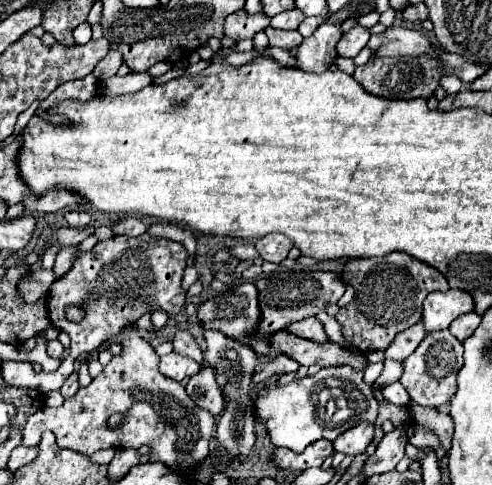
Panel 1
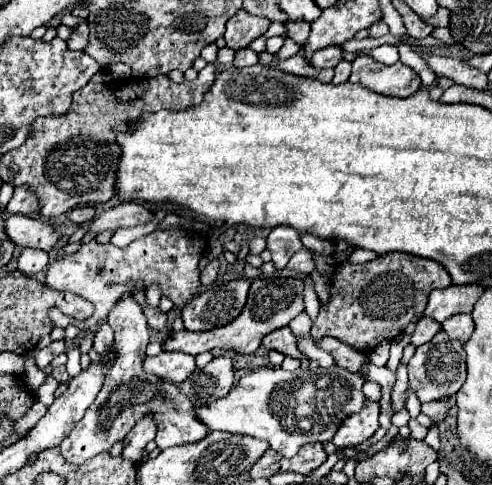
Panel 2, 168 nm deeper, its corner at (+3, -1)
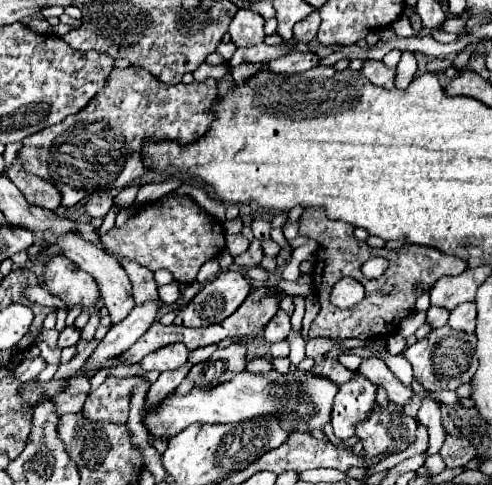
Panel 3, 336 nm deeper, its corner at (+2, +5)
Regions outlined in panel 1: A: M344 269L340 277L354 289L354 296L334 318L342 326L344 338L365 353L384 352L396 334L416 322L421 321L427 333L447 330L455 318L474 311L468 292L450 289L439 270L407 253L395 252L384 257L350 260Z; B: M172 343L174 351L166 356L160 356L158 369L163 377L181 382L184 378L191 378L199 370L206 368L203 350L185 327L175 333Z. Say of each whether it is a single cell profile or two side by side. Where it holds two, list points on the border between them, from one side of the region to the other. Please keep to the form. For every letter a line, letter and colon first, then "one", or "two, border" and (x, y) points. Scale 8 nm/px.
A: two, border (449, 289), (433, 290), (424, 298), (421, 306), (421, 320)
B: two, border (174, 351), (194, 359), (201, 368)

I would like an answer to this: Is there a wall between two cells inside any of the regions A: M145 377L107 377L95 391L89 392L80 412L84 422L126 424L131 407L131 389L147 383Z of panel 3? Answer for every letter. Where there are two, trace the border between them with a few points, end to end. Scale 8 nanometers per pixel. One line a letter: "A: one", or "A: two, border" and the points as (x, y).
A: one

